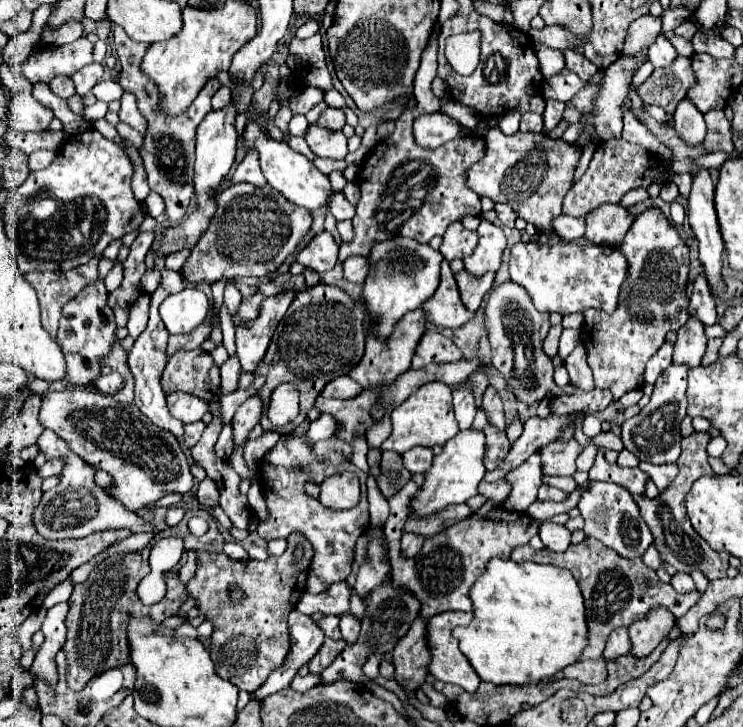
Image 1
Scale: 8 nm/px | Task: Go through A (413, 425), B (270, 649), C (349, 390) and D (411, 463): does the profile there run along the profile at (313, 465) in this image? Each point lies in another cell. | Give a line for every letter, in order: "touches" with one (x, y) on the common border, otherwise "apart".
A: apart
B: touches (307, 541)
C: apart
D: apart

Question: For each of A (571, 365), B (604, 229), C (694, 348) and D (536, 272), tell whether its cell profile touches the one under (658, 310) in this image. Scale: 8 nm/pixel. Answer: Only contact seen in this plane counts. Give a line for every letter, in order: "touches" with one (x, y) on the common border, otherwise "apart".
A: touches (588, 365)
B: touches (627, 232)
C: touches (683, 324)
D: touches (619, 290)

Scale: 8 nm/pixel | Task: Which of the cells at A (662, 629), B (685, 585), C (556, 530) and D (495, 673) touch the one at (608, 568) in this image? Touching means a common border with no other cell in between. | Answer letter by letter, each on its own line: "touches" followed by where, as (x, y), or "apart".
A: touches (651, 610)
B: touches (678, 591)
C: touches (556, 551)
D: touches (578, 586)

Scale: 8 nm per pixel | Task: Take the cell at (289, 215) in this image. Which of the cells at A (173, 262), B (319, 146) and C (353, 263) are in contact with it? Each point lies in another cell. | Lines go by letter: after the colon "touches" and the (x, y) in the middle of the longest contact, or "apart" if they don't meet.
A: touches (185, 261)
B: apart
C: apart

